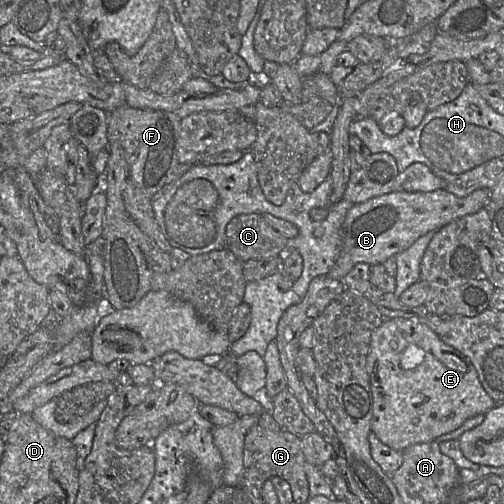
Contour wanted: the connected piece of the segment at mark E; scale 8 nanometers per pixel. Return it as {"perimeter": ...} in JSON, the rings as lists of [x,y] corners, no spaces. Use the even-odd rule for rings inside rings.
{"perimeter":[[[384,319],[371,335],[366,367],[373,399],[371,431],[383,444],[396,451],[403,451],[413,444],[431,442],[454,431],[467,419],[486,414],[496,406],[481,385],[470,359],[444,343],[427,325],[414,320]]]}

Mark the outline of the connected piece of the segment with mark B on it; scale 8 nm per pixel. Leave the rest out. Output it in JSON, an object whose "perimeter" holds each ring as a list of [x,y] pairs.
{"perimeter":[[[488,188],[477,189],[465,197],[437,189],[431,192],[392,191],[354,204],[342,224],[341,249],[328,275],[342,281],[358,263],[382,264],[389,257],[409,248],[426,233],[437,231],[462,216],[479,211],[490,200],[491,189]]]}

